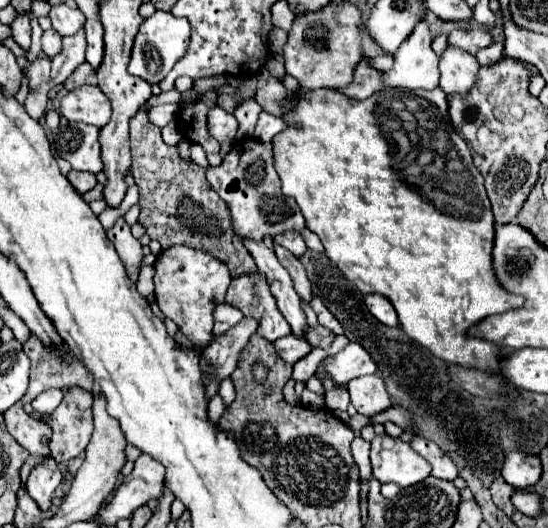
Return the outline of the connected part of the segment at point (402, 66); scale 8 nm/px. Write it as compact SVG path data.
M418 23L412 35L394 53L394 67L384 73L388 87L408 89L436 89L440 81L438 57L430 47L432 35L426 23Z

